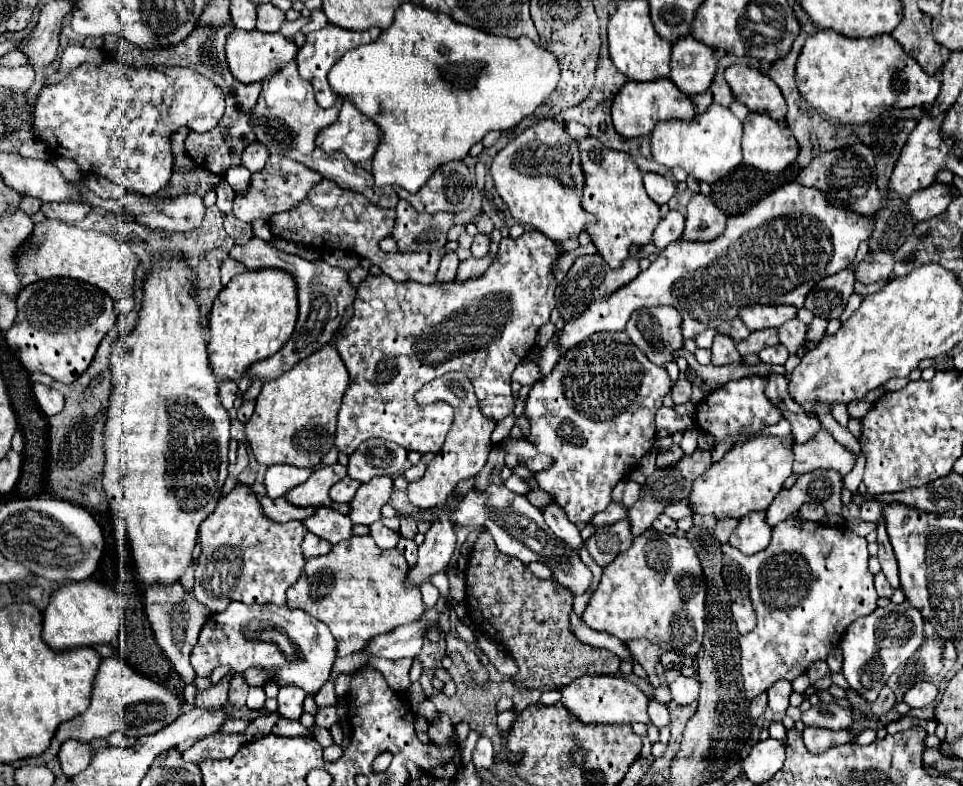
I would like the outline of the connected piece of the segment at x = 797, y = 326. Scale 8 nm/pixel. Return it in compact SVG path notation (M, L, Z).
M790 320L778 328L778 334L780 344L784 344L790 354L796 354L806 342L806 324L802 324L800 320Z

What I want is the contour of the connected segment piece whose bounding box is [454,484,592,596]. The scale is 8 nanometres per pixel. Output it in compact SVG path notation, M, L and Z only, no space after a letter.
M490 484L486 490L472 490L462 498L454 512L454 524L466 526L484 526L498 542L498 550L508 556L518 558L520 562L542 562L552 570L552 578L568 588L574 596L584 594L592 584L590 568L580 560L578 550L562 544L560 538L554 538L550 530L546 530L546 522L536 506L530 504L526 496L510 492L504 484Z

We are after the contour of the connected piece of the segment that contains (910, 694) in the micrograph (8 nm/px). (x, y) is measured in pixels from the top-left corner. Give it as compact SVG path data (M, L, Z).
M920 682L904 694L904 702L910 708L924 708L924 706L930 706L936 700L936 696L938 696L938 688L934 684Z

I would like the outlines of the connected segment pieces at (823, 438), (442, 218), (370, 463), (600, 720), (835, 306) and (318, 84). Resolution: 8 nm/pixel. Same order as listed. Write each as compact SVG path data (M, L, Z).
M822 428L816 438L806 444L794 444L794 472L806 474L818 468L832 468L846 476L854 468L854 454L846 450L840 442L832 438L832 434Z
M400 200L396 206L396 226L392 236L402 252L438 250L448 242L448 230L454 226L456 214L438 212L426 216L416 212L410 202Z
M370 440L358 446L354 454L350 454L348 476L360 482L370 482L374 476L394 476L406 464L406 450L394 442L378 442Z
M584 674L564 686L562 690L562 704L564 708L582 724L630 724L630 722L644 722L648 724L650 718L646 714L648 698L622 676L602 676L602 674Z
M850 268L840 270L838 274L832 274L824 280L820 280L806 296L804 306L814 312L814 316L832 320L838 318L844 312L844 306L848 304L848 298L854 292L854 272Z
M326 24L324 28L316 30L316 32L310 32L308 38L306 38L306 44L300 48L298 52L298 70L300 70L300 76L304 80L310 80L312 86L314 86L314 96L316 96L316 102L318 106L322 108L330 108L330 106L336 106L338 102L338 94L334 94L334 90L330 88L330 82L328 82L328 72L330 68L352 48L358 48L360 44L370 44L374 42L378 36L380 36L380 28L368 28L364 32L354 32L354 30L344 30L344 28L338 28L334 24Z

